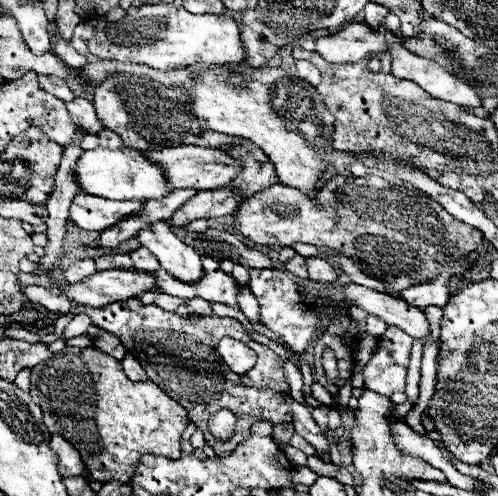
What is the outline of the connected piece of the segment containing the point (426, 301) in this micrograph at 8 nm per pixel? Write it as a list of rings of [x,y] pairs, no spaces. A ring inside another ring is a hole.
[[[468,255],[464,261],[456,263],[456,265],[440,265],[440,277],[438,279],[432,279],[432,281],[426,281],[426,283],[420,283],[420,285],[412,285],[410,289],[406,289],[402,293],[402,299],[412,305],[412,307],[418,307],[418,309],[426,309],[430,305],[436,305],[436,307],[444,307],[450,299],[450,291],[446,287],[448,279],[456,273],[464,273],[466,271],[466,265],[470,261],[476,261],[476,255]]]

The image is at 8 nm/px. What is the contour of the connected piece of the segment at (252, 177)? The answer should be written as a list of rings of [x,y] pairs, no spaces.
[[[244,141],[238,147],[226,149],[232,157],[236,157],[238,161],[242,161],[242,171],[236,177],[236,181],[232,183],[234,187],[242,187],[242,195],[244,197],[252,197],[254,193],[262,191],[264,187],[270,187],[274,183],[278,183],[278,177],[274,173],[274,165],[268,159],[268,155],[254,145],[252,141]]]

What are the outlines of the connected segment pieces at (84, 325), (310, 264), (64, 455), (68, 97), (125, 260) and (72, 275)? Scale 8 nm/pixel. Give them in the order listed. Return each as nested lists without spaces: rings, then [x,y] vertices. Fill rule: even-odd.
[[[80,313],[80,315],[76,315],[70,323],[68,323],[68,327],[66,327],[66,331],[64,331],[64,339],[70,339],[70,337],[76,337],[76,335],[82,335],[82,333],[86,333],[88,331],[88,325],[90,325],[92,321],[90,321],[90,317],[86,315],[86,313]]]
[[[308,257],[306,259],[306,267],[308,267],[308,273],[310,273],[310,279],[312,281],[318,281],[318,283],[334,283],[338,279],[338,271],[326,259]]]
[[[52,435],[50,439],[52,449],[58,455],[58,473],[62,477],[72,477],[72,475],[84,475],[84,463],[80,459],[80,453],[64,439],[58,435]]]
[[[40,75],[40,83],[42,83],[42,87],[46,87],[48,93],[60,97],[62,101],[72,101],[72,99],[74,99],[74,93],[72,93],[72,89],[68,87],[68,83],[66,83],[64,79]]]
[[[112,253],[112,255],[102,255],[102,257],[96,257],[96,267],[98,269],[114,269],[114,267],[120,267],[120,269],[132,269],[132,259],[124,253]]]
[[[84,259],[84,261],[78,261],[78,263],[74,263],[72,267],[68,267],[68,269],[64,271],[64,277],[66,277],[68,283],[78,283],[78,281],[88,279],[94,271],[96,271],[94,261],[92,261],[92,259]]]

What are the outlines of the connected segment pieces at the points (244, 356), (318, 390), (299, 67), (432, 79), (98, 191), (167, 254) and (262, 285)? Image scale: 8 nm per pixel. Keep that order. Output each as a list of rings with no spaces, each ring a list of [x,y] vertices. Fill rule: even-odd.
[[[226,343],[226,347],[218,347],[218,353],[238,375],[248,373],[256,365],[256,351],[244,343]]]
[[[314,383],[312,387],[310,387],[310,395],[314,397],[314,399],[318,399],[318,401],[322,401],[324,405],[332,405],[334,403],[334,397],[330,395],[330,391],[326,391],[322,385],[318,385],[318,383]]]
[[[296,61],[296,71],[298,71],[298,75],[304,81],[308,81],[314,87],[320,83],[320,71],[312,63],[308,63],[308,61]]]
[[[394,35],[388,37],[388,45],[390,45],[390,53],[392,53],[392,75],[400,77],[400,79],[410,79],[414,83],[418,83],[426,93],[430,93],[436,99],[444,99],[444,101],[452,101],[456,105],[460,105],[462,109],[476,109],[482,107],[480,97],[474,93],[474,89],[470,85],[466,85],[464,81],[460,81],[460,77],[448,73],[442,65],[438,65],[432,59],[424,59],[418,57],[414,53],[410,53]]]
[[[122,145],[120,149],[104,149],[96,147],[92,151],[84,151],[80,155],[78,167],[78,185],[84,193],[108,197],[114,201],[130,199],[130,201],[150,201],[150,199],[162,199],[172,193],[172,187],[168,183],[168,177],[164,175],[162,167],[154,161],[150,161],[144,151]]]
[[[158,221],[158,223],[152,223],[148,227],[144,227],[140,233],[138,233],[138,241],[150,249],[156,259],[160,261],[160,267],[166,269],[172,277],[176,277],[178,281],[184,281],[184,283],[198,283],[202,277],[204,277],[204,267],[202,267],[202,259],[198,255],[198,251],[186,243],[182,243],[172,231],[168,225],[164,225],[164,221]]]
[[[250,269],[250,289],[260,305],[260,317],[262,323],[278,333],[294,353],[302,355],[308,341],[314,337],[316,329],[318,329],[318,313],[312,309],[306,309],[302,305],[302,297],[300,297],[300,285],[298,279],[288,277],[286,271],[282,269]]]

